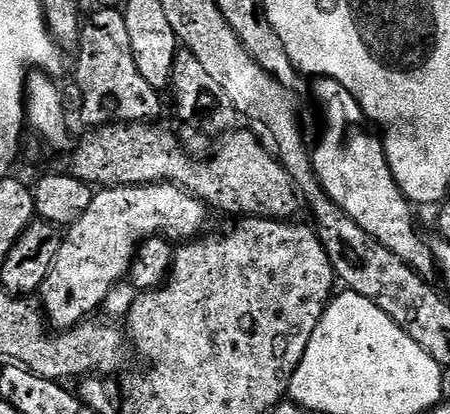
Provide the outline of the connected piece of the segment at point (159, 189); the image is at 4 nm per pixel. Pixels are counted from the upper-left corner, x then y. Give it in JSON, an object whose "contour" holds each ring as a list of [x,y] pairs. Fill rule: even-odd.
{"contour":[[[142,183],[136,187],[96,190],[91,196],[87,212],[66,228],[67,236],[62,236],[53,265],[37,292],[38,298],[43,298],[41,307],[45,312],[46,322],[55,329],[70,329],[94,316],[91,314],[102,308],[106,293],[113,286],[124,282],[126,275],[123,274],[130,269],[131,258],[137,255],[137,246],[143,240],[148,237],[162,237],[168,241],[190,241],[204,230],[202,227],[207,223],[207,214],[208,208],[200,199],[194,199],[183,188],[174,187],[172,183]]]}

